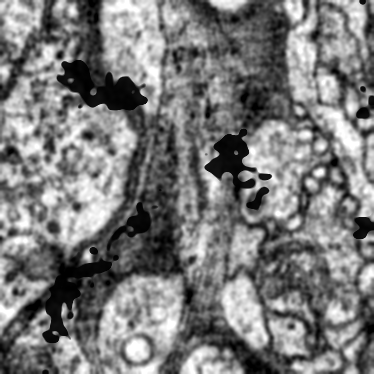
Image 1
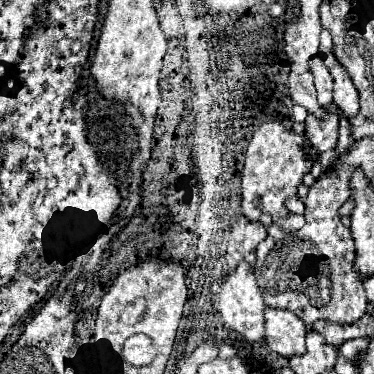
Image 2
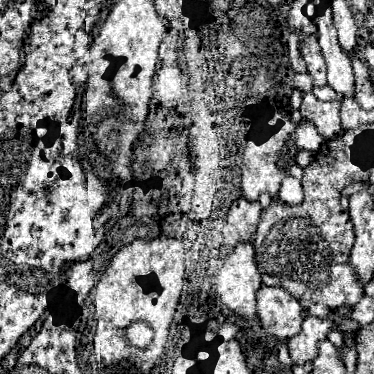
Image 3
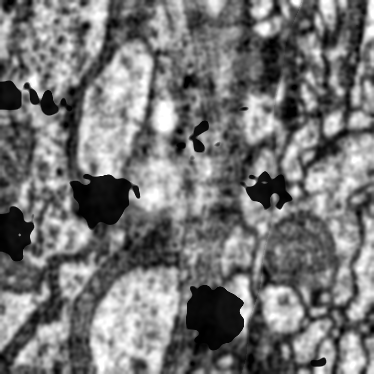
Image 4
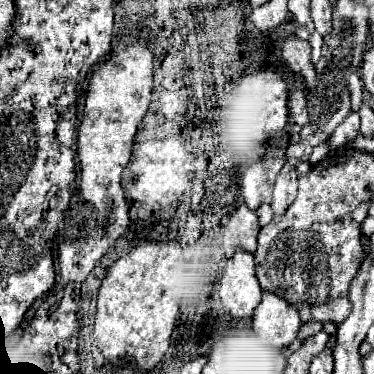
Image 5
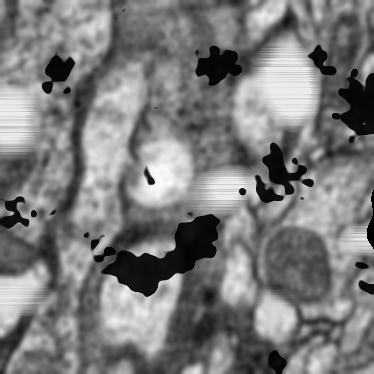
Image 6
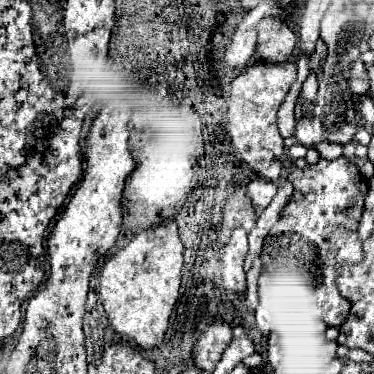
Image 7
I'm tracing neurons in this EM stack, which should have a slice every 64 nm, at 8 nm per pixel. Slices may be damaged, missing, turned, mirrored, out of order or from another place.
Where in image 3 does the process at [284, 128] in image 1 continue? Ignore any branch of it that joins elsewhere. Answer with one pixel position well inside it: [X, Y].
[264, 168]

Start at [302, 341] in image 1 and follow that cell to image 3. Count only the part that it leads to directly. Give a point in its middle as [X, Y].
[281, 315]

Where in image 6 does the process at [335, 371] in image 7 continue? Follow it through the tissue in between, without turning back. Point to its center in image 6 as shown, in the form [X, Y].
[365, 355]

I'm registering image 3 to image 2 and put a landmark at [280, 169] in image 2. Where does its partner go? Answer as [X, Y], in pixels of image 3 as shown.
[279, 153]

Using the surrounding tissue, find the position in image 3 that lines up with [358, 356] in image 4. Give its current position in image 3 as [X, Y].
[353, 355]

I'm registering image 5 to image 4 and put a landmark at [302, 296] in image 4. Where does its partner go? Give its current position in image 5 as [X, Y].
[298, 311]

